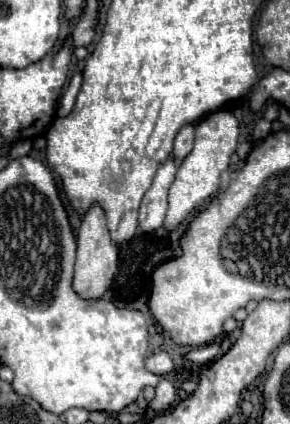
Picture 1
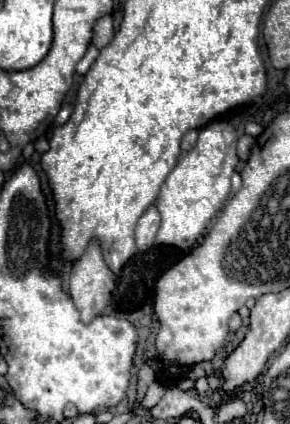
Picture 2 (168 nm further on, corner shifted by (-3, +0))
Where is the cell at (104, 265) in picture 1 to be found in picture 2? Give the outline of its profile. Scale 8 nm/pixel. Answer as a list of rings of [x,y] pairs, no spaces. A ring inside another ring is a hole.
[[[94,238],[86,252],[74,262],[70,274],[70,296],[82,322],[90,322],[104,312],[114,284],[114,272],[108,268],[100,242]]]

